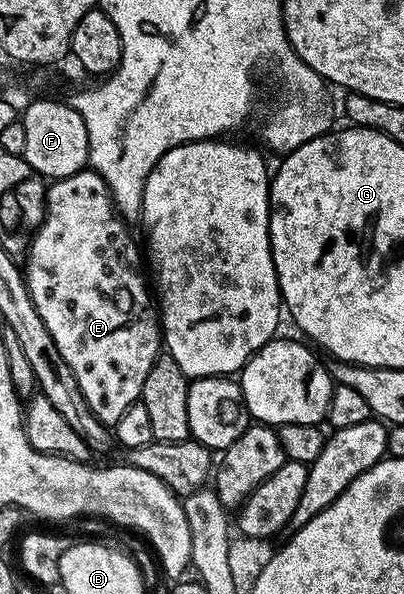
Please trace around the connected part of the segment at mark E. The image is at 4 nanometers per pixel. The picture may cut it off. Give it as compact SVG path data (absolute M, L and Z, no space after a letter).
M83 168L72 176L51 181L46 191L46 215L42 225L29 240L28 253L25 255L25 258L27 257L26 266L24 264L26 288L31 296L32 304L35 305L36 312L40 314L40 319L44 320L44 325L52 334L56 347L71 368L72 375L75 376L80 386L80 392L83 393L88 408L105 424L118 422L120 416L124 416L124 412L128 412L130 405L141 399L144 380L148 380L148 372L152 372L154 363L158 361L160 351L164 346L159 307L152 297L151 287L150 290L146 287L146 278L142 275L141 268L138 267L138 246L134 243L129 228L121 220L123 221L115 207L114 199L110 197L110 189L106 187L106 182L94 170Z

